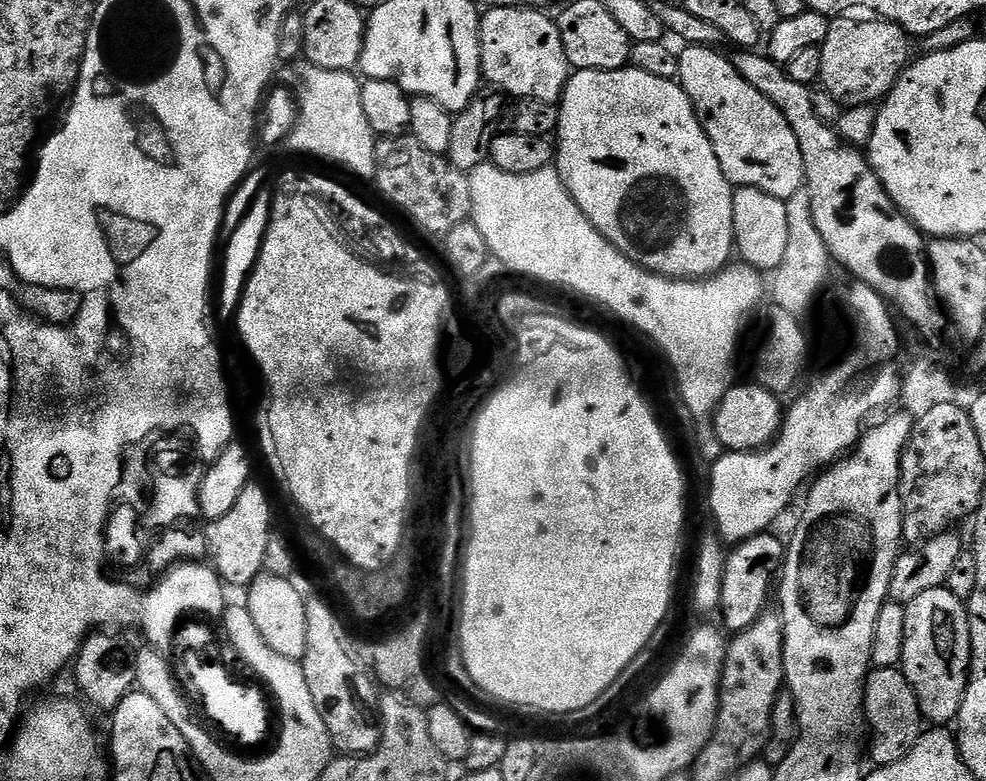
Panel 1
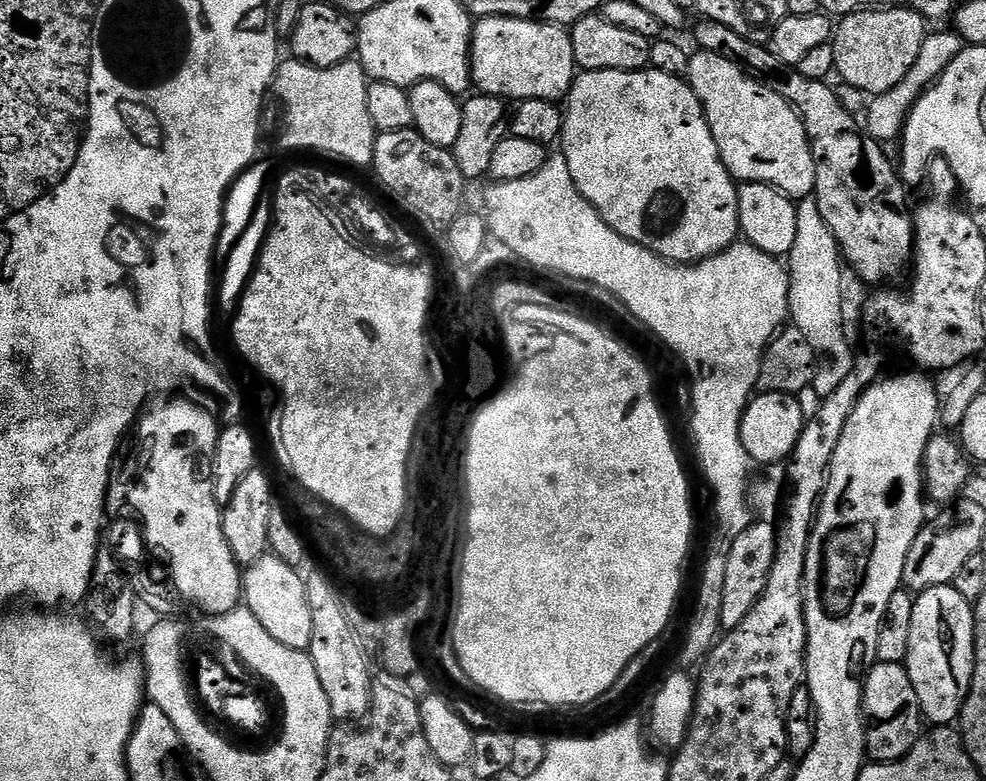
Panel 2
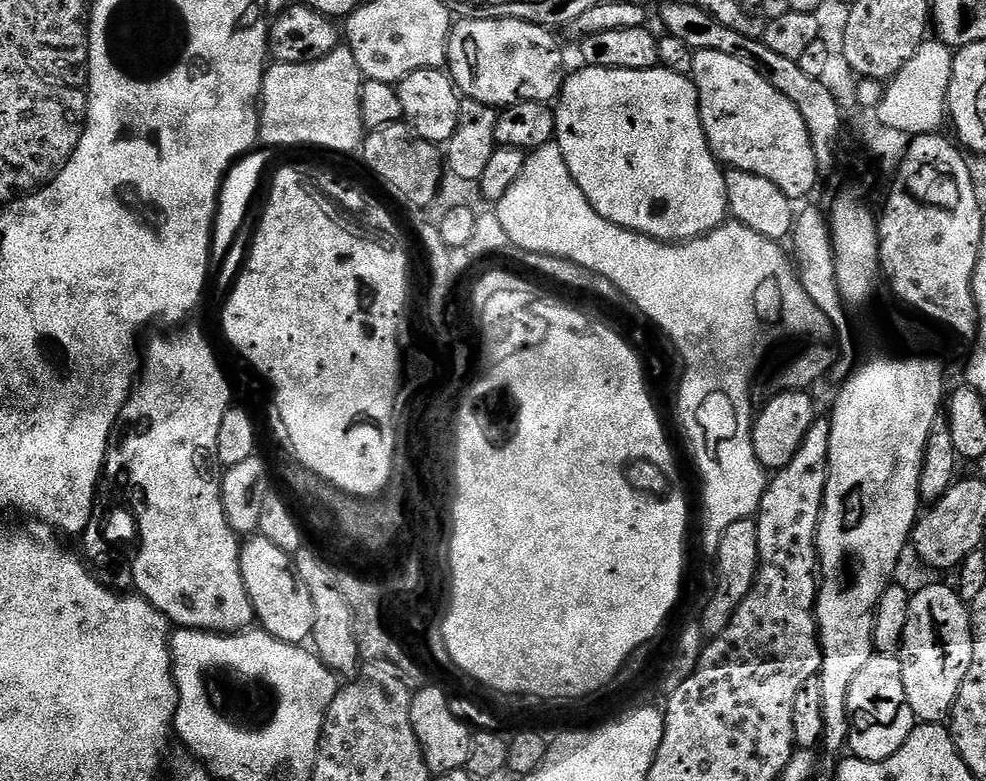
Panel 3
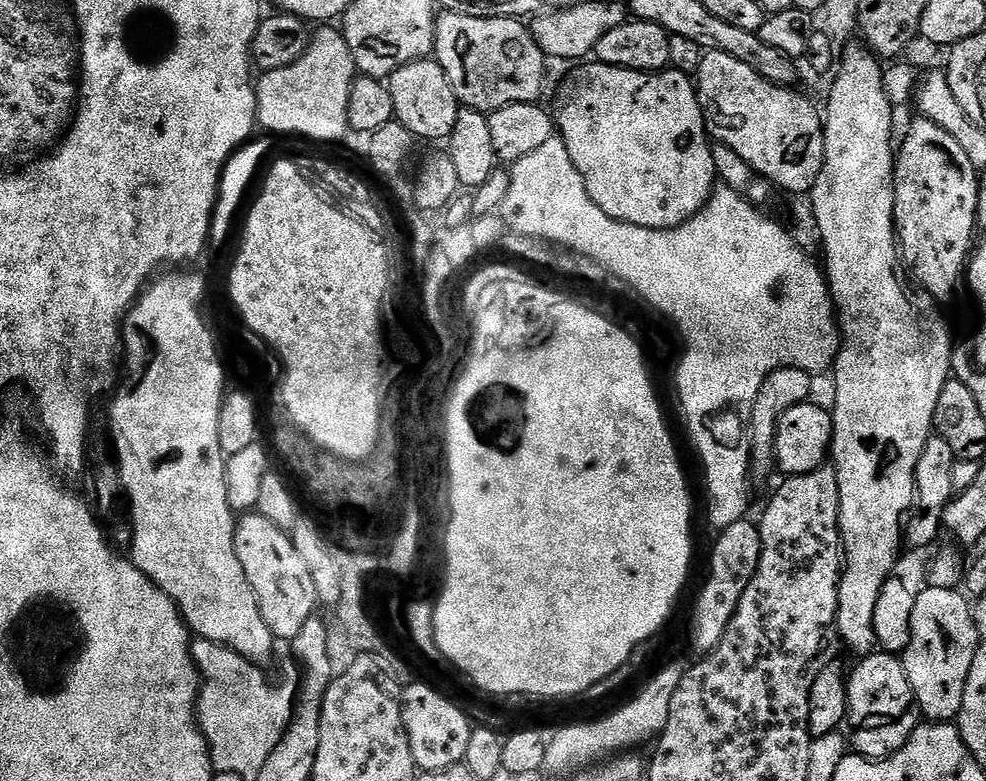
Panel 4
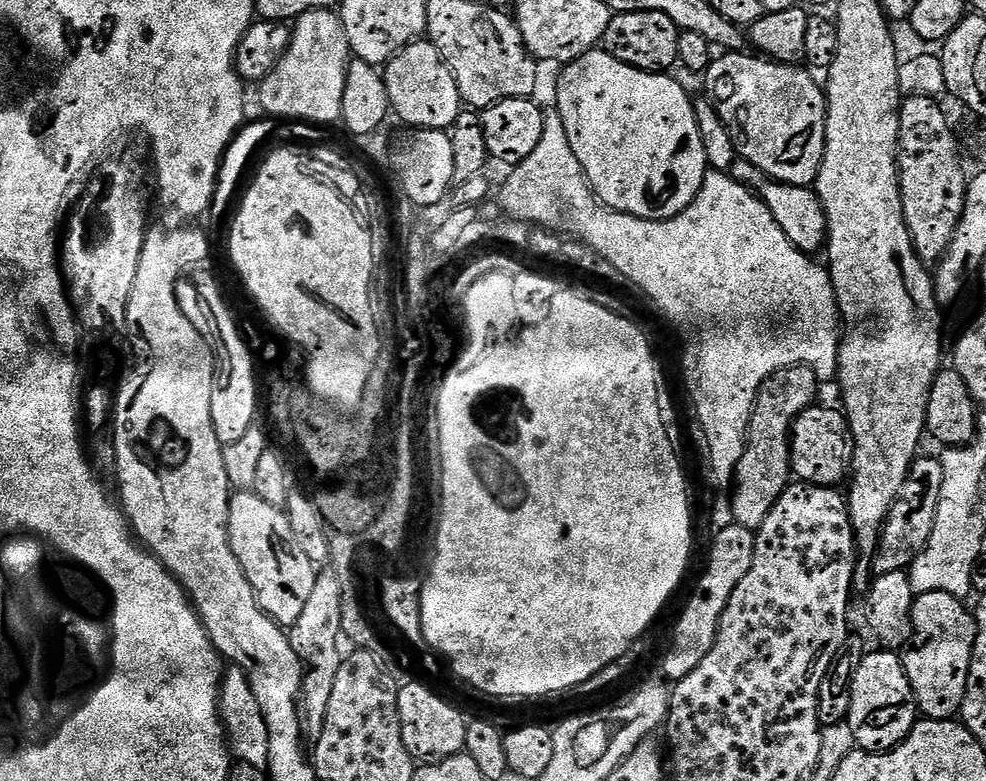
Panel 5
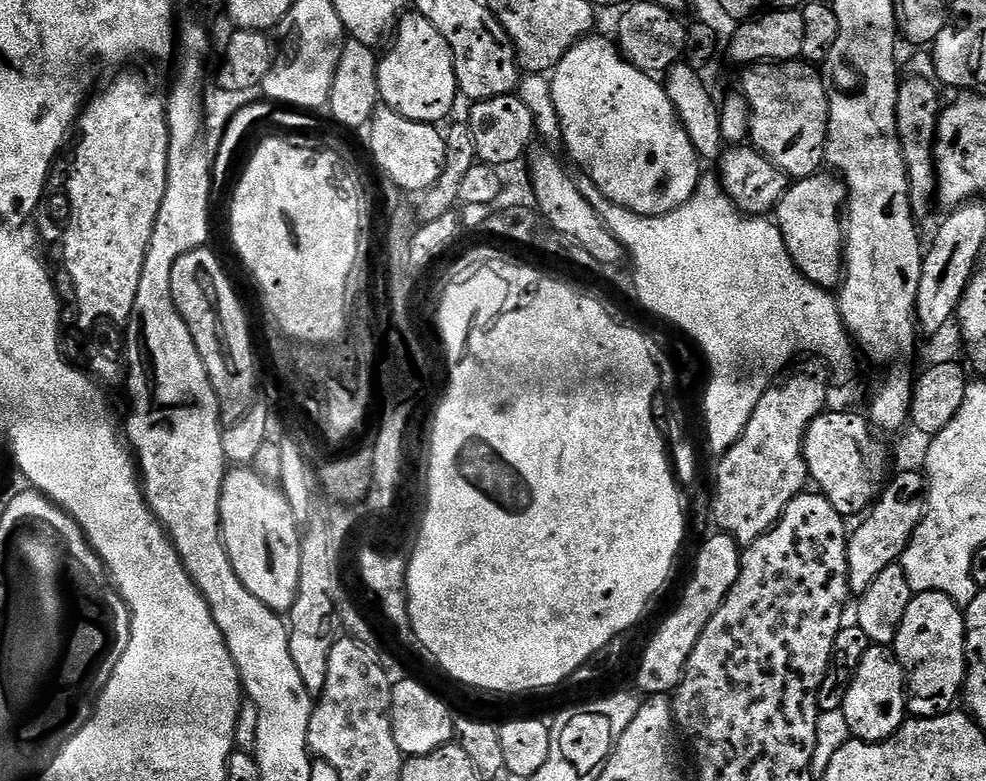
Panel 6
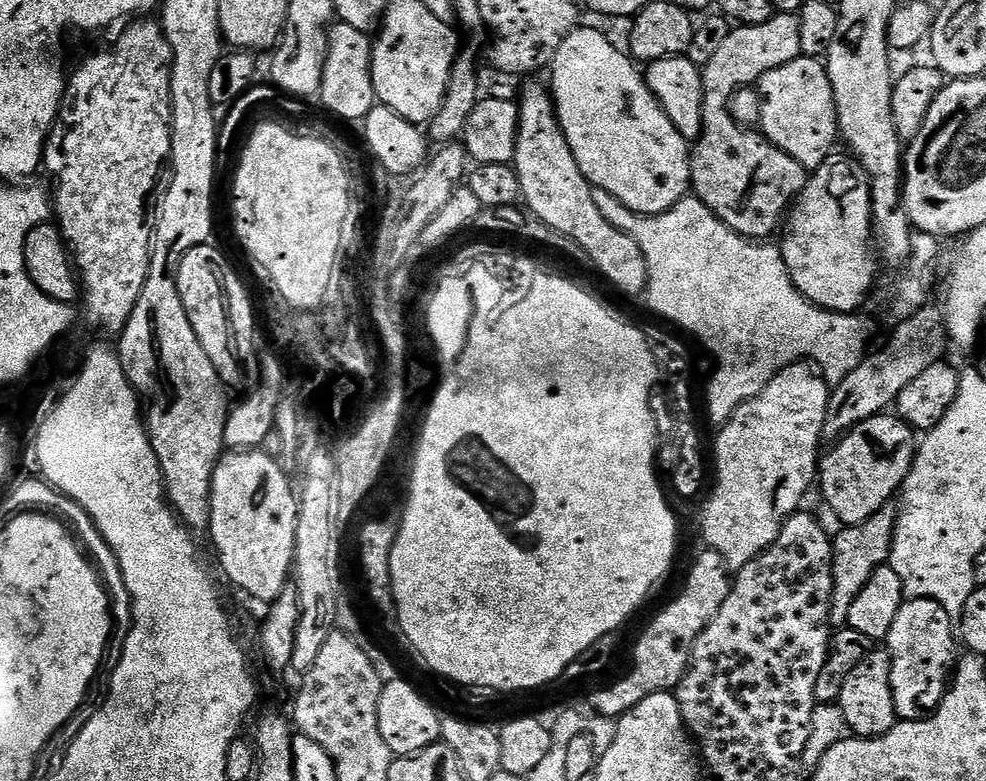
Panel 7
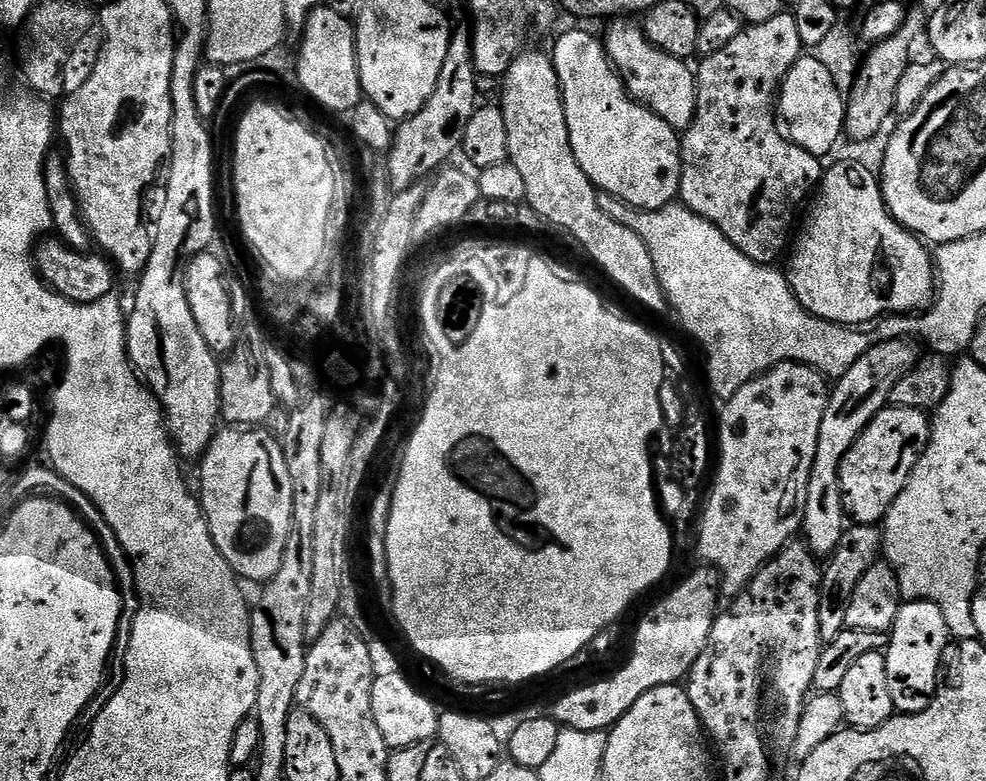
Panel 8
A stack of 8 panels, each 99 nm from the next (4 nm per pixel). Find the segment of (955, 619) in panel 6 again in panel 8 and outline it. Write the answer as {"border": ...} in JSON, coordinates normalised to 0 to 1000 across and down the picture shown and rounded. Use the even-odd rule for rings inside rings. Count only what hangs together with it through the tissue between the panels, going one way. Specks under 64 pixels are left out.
{"border":[[[923,768],[914,772],[911,791],[907,791],[905,808],[900,810],[899,834],[897,835],[899,868],[903,873],[903,894],[905,895],[906,908],[910,913],[934,912],[939,909],[939,904],[943,904],[945,890],[949,887],[949,876],[953,871],[955,837],[962,823],[961,794],[955,791],[955,781],[951,781],[951,776],[947,771]]]}

